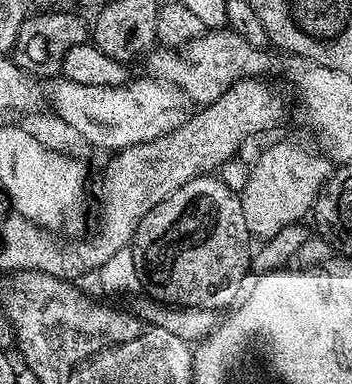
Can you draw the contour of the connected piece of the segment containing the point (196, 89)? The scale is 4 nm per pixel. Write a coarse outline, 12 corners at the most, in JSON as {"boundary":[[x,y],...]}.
{"boundary":[[228,28],[147,63],[193,104],[269,70],[266,51]]}

